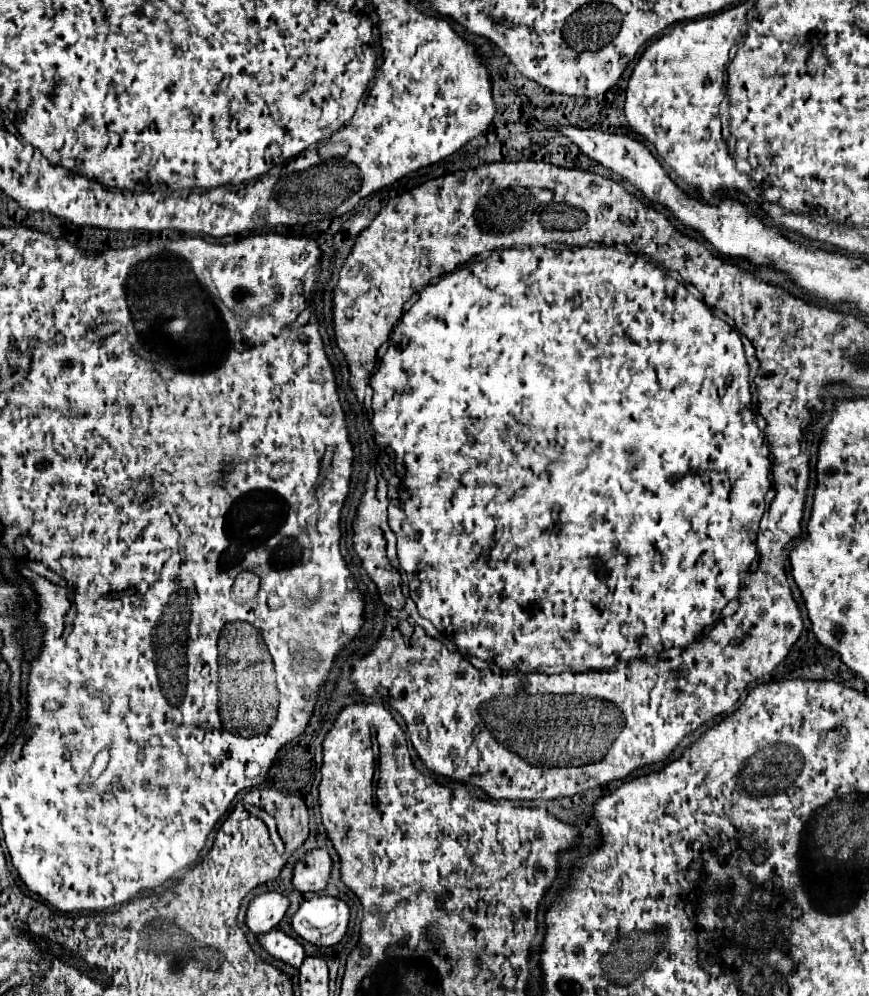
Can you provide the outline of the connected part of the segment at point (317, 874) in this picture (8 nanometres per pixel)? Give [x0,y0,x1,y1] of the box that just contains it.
[292,848,332,892]

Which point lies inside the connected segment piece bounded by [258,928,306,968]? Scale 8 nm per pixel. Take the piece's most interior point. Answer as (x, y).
(283, 947)

